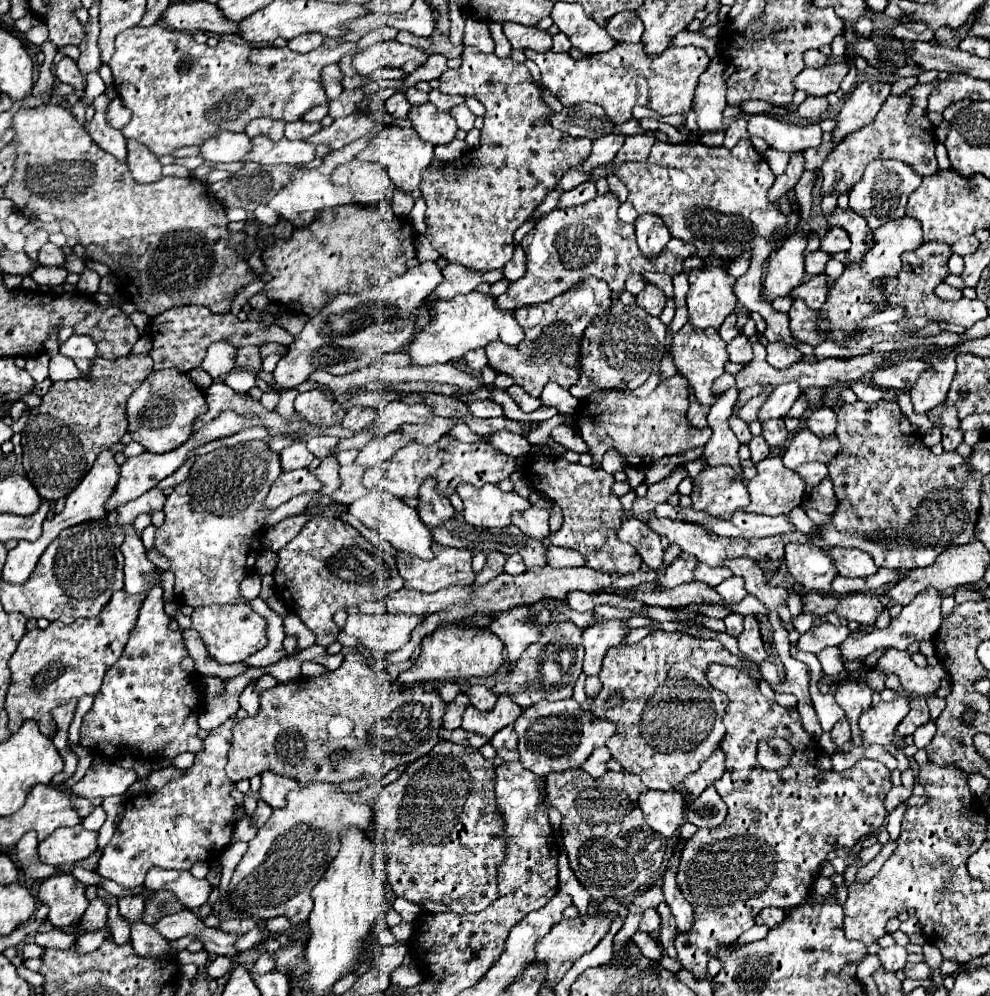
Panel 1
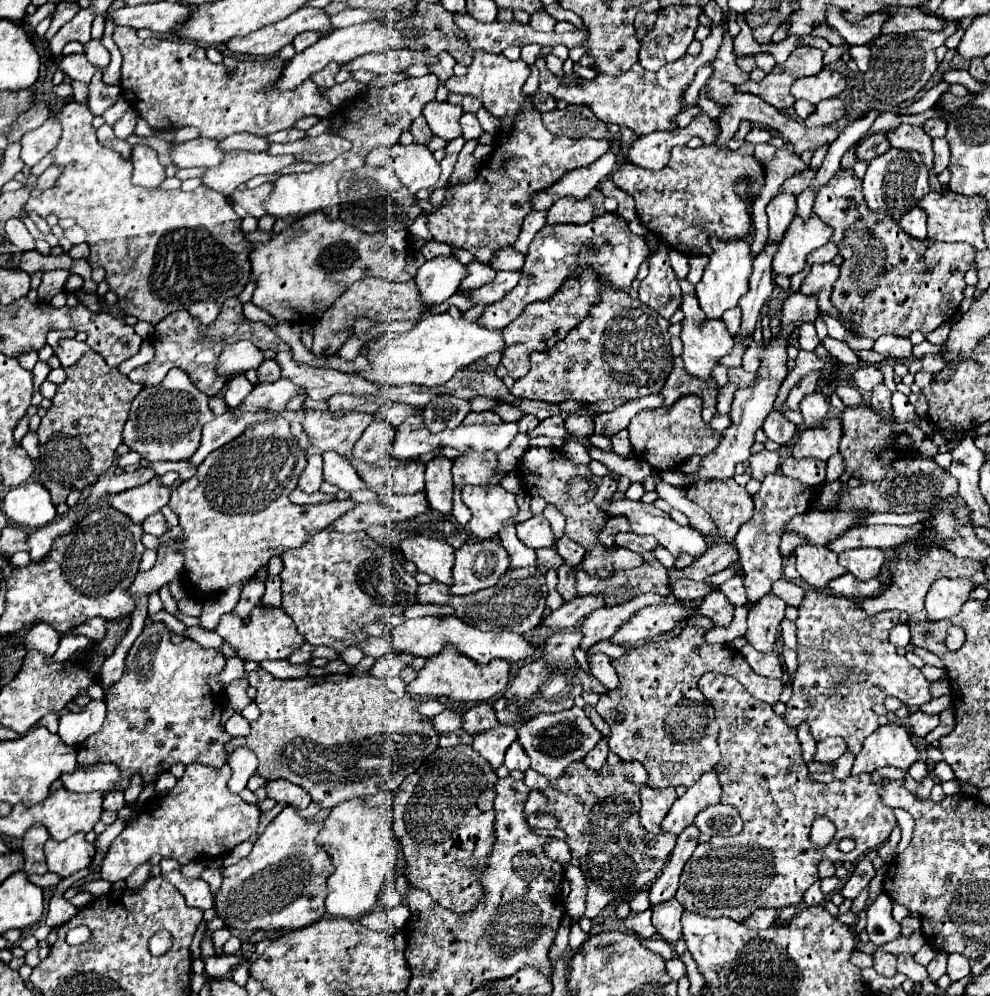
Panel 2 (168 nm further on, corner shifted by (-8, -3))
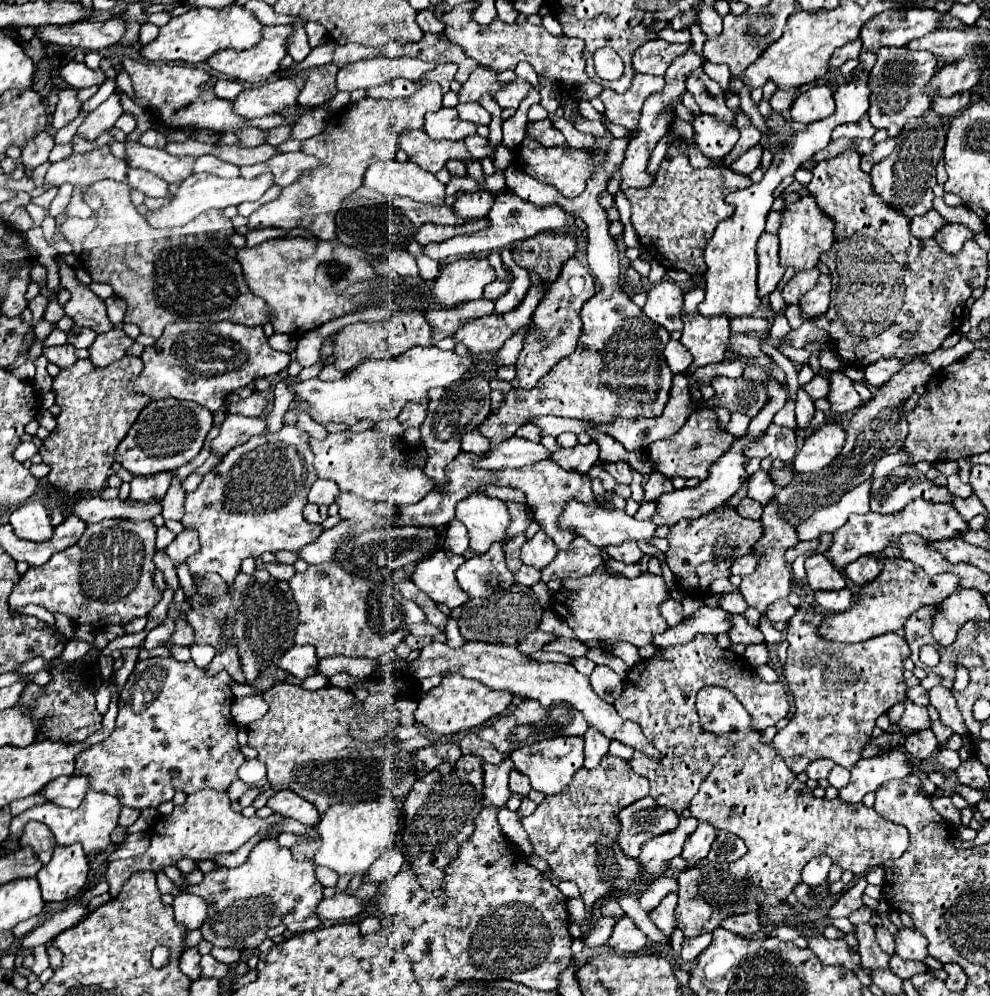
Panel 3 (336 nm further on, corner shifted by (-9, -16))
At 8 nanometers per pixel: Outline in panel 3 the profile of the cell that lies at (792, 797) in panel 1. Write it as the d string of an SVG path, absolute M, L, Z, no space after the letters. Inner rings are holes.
M706 686L698 692L696 698L698 716L702 722L704 732L710 732L720 738L728 738L734 746L728 750L726 756L718 762L718 766L710 772L710 776L702 782L698 794L690 802L690 814L696 820L708 820L716 828L730 828L736 836L740 836L748 848L748 852L730 864L716 864L710 862L706 866L692 866L678 876L678 906L676 906L676 926L684 932L684 936L692 938L698 934L714 932L726 916L758 912L758 898L762 894L778 896L786 900L794 888L802 882L800 874L808 860L814 856L814 850L830 854L834 864L842 870L850 870L854 874L864 874L876 866L882 866L886 860L900 858L902 852L908 848L908 832L904 826L884 820L876 814L874 808L866 808L862 802L846 804L844 800L828 800L828 798L814 798L812 790L802 784L778 752L774 752L774 744L762 742L762 732L750 726L750 716L744 706L732 696L730 690L718 686Z

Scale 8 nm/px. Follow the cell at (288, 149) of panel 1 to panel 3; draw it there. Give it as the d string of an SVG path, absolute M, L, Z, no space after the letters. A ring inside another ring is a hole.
M192 174L186 182L180 184L180 190L172 196L172 202L160 210L154 210L146 214L146 220L156 226L156 228L166 228L166 226L184 226L192 218L196 218L200 212L210 210L210 208L228 208L228 206L238 206L242 202L254 202L262 198L262 194L274 184L272 174L260 174L256 178L220 178L214 174Z

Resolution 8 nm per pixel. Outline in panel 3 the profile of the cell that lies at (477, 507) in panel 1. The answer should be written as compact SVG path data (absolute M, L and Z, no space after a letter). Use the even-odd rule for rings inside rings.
M470 494L466 500L460 500L456 518L468 528L470 548L476 554L486 554L494 542L502 542L510 526L506 504L484 494Z

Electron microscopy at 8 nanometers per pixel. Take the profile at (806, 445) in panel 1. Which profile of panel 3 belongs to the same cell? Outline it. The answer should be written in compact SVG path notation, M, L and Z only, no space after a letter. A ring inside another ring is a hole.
M840 424L820 426L806 438L802 450L796 454L794 470L820 472L838 456L844 442L846 442L846 432Z

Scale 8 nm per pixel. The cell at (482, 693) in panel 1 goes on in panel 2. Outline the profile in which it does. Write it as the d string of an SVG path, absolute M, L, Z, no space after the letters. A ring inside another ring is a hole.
M483 703L483 705L473 705L471 709L465 711L461 729L467 731L469 735L475 735L475 733L483 733L483 731L487 731L487 729L493 729L493 727L497 727L497 725L499 725L499 723L497 723L497 719L495 719L495 715L493 715L491 705Z

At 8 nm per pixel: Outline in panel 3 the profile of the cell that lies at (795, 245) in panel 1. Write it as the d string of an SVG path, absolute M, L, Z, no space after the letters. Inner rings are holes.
M802 196L796 204L788 206L784 210L782 216L782 224L778 230L778 238L780 238L780 264L786 268L794 268L796 272L804 272L810 270L818 264L820 256L824 252L830 250L832 240L834 240L834 222L828 224L828 216L824 216L818 206L816 200L812 196Z

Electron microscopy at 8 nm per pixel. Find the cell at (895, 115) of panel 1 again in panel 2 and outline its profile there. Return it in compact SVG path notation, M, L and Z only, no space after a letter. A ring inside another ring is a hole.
M879 131L873 137L869 137L869 139L865 139L857 145L857 159L863 159L863 161L871 163L873 157L883 155L887 149L891 149L891 145L885 137L885 131Z

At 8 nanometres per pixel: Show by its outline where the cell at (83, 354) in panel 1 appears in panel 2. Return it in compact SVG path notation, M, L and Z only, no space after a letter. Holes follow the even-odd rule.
M61 339L55 355L59 357L61 367L71 367L73 363L77 363L77 359L81 359L85 351L89 351L87 343L81 343L77 339Z

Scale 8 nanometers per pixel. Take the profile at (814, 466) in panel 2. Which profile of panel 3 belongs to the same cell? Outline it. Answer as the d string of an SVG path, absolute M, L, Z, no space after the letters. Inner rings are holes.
M782 468L782 470L770 470L770 478L772 482L778 486L778 488L784 488L786 484L790 484L790 480L794 480L796 472L794 470L788 470L788 468Z

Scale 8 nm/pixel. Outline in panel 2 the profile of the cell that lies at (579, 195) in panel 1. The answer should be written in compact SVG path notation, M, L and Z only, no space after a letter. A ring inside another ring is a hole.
M557 199L557 203L551 205L547 211L547 225L557 225L557 223L571 223L571 225L583 225L589 223L595 215L595 205L591 199L581 199L573 203L573 199Z

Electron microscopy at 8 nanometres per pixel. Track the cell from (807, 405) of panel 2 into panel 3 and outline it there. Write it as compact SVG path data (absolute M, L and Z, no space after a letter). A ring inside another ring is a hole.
M804 390L798 392L798 398L796 398L796 420L798 420L798 428L800 430L806 430L810 426L814 418L814 402L810 400L810 396L806 396Z

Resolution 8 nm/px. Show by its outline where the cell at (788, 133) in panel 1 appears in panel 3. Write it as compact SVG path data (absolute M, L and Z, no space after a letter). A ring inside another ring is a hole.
M756 144L748 152L744 152L730 168L740 172L740 174L750 174L750 172L754 172L760 166L760 158L762 158L762 146Z

